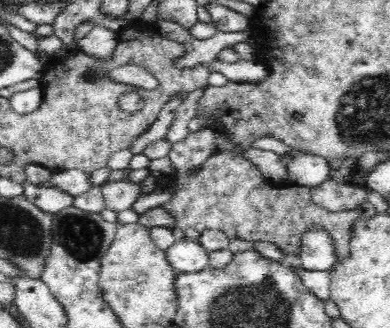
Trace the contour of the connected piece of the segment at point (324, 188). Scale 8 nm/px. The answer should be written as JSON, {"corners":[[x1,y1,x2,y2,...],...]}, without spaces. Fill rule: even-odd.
{"corners":[[328,179,310,188,313,202,331,212,356,210,366,202,365,194,368,192,370,192,368,186,356,187,352,184,340,184,334,179]]}

